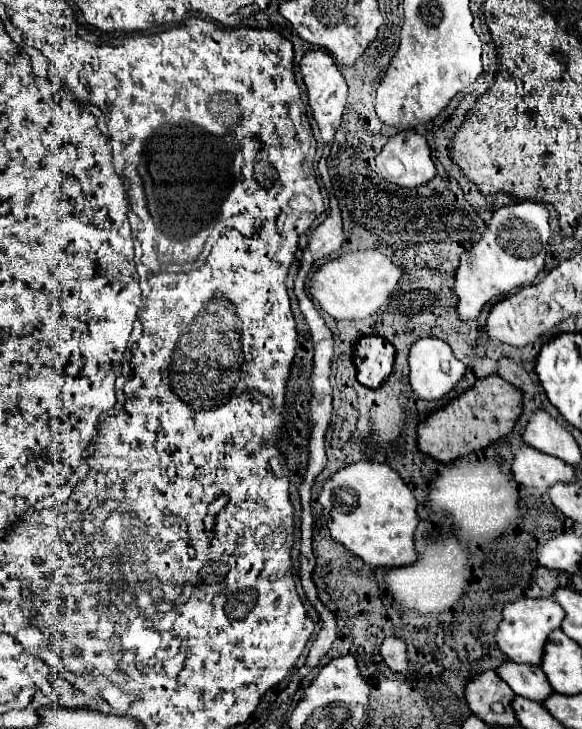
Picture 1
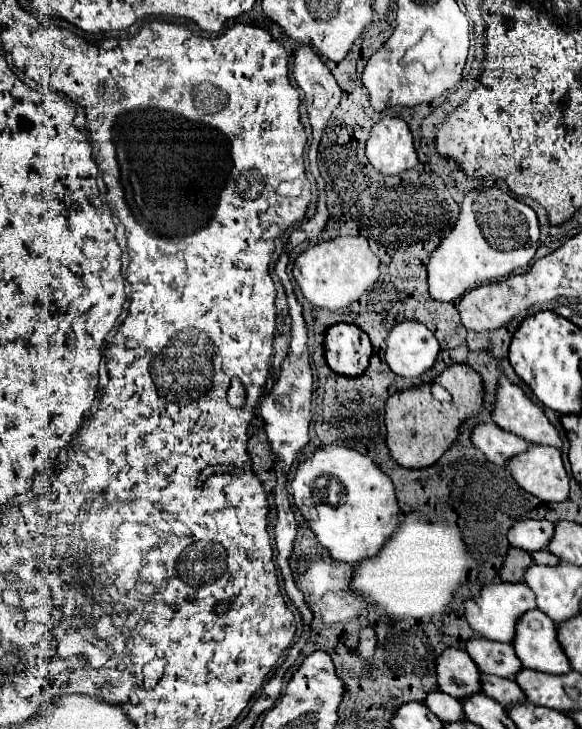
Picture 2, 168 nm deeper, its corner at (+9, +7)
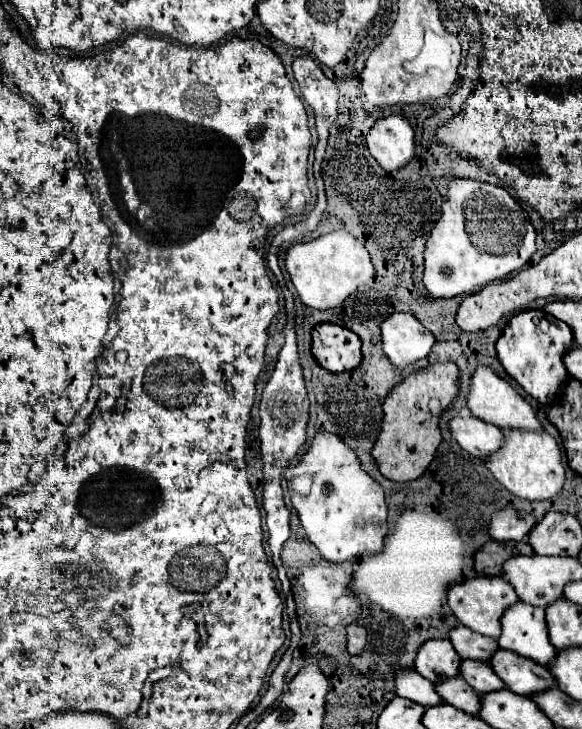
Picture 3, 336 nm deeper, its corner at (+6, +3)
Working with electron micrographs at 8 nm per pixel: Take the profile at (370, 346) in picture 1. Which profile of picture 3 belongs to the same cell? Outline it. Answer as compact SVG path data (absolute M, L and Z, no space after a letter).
M319 323L313 327L311 353L315 361L327 371L351 371L361 363L361 341L345 327Z

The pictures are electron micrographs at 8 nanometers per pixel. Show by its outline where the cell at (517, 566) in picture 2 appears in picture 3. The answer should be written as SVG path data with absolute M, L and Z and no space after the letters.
M487 541L475 553L475 573L477 575L501 575L501 565L513 555L513 549L507 543Z

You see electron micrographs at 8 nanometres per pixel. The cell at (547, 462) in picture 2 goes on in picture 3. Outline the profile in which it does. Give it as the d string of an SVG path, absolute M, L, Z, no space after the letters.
M505 429L505 441L499 451L491 453L485 459L485 467L493 473L493 477L513 495L545 501L553 499L565 481L565 469L561 463L561 449L557 441L545 431L521 431L521 429Z

